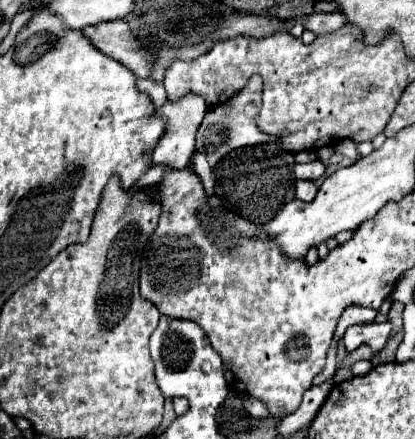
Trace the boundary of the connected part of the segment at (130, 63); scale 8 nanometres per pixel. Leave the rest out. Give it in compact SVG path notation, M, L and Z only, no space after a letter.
M103 21L99 25L87 25L81 31L101 53L123 63L137 77L149 77L151 49L141 47L139 41L131 37L127 21Z

